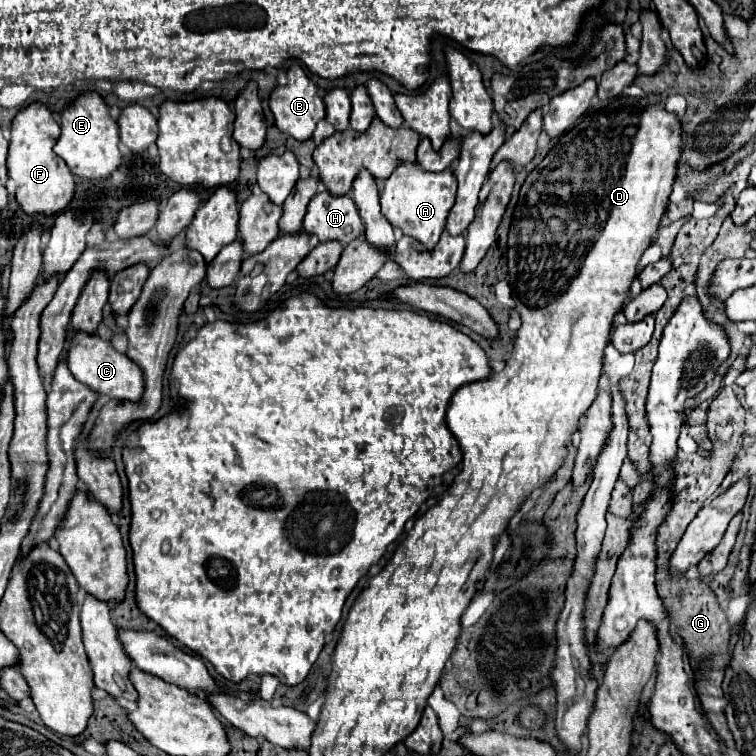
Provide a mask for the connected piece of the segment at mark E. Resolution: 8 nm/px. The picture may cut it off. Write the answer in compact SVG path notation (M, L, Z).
M83 92L71 100L61 112L61 136L55 144L55 152L65 160L75 176L101 180L107 178L121 164L117 122L109 116L105 100L97 92Z

